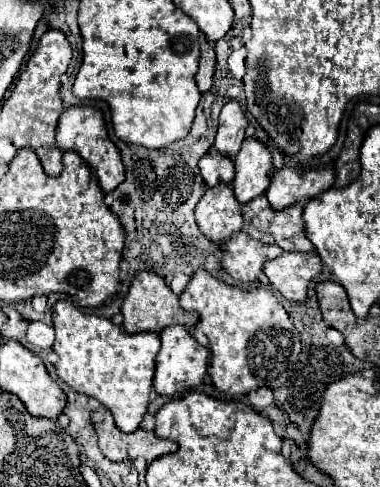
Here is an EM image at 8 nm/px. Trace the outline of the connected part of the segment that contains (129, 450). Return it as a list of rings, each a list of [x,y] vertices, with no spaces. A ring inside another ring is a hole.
[[[99,406],[91,414],[91,422],[95,426],[97,438],[99,438],[99,448],[101,452],[111,460],[111,462],[121,462],[121,460],[135,460],[135,458],[145,458],[147,462],[177,452],[177,444],[171,440],[163,440],[155,436],[155,432],[145,432],[137,428],[131,434],[121,432],[115,422],[111,412],[105,406]]]

